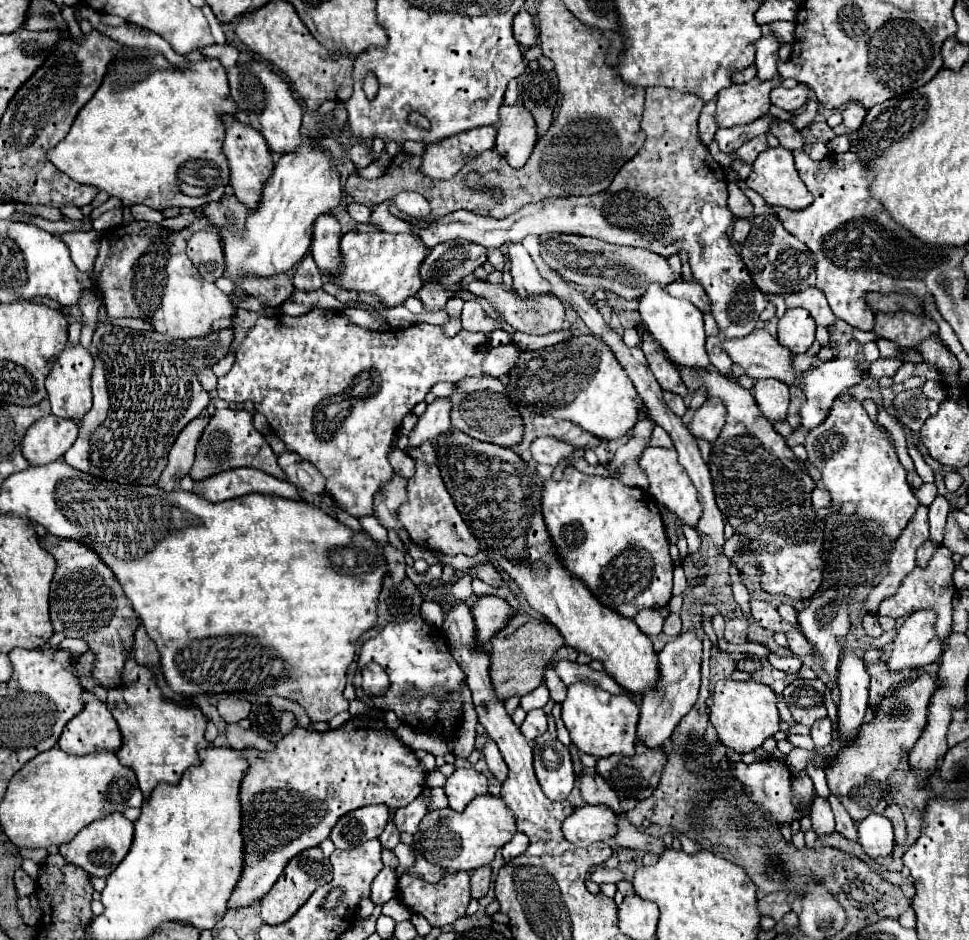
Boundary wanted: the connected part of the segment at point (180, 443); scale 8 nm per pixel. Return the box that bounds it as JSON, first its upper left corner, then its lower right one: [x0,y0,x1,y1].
[157,410,211,490]

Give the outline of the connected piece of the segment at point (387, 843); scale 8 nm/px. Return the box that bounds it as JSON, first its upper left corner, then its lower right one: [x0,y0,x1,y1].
[379,810,401,850]

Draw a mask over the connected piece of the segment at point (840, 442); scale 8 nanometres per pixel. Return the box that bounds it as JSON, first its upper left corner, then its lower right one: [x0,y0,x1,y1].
[803,398,919,540]

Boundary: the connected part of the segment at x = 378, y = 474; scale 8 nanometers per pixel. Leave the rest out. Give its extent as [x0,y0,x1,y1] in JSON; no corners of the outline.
[217,308,487,518]

